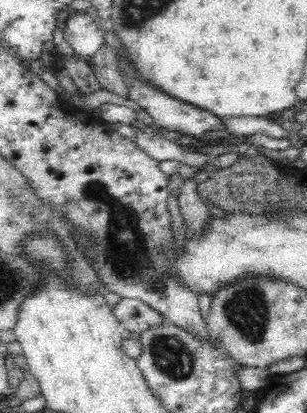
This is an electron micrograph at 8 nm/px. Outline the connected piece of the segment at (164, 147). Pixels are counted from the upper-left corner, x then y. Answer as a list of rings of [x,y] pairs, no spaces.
[[[144,109],[138,111],[137,116],[140,127],[143,126],[143,129],[137,131],[133,142],[138,145],[138,149],[146,152],[152,159],[158,162],[175,160],[197,168],[204,166],[211,159],[198,150],[191,152],[188,148],[179,146],[176,142],[160,136],[158,131],[151,128],[153,119]]]

